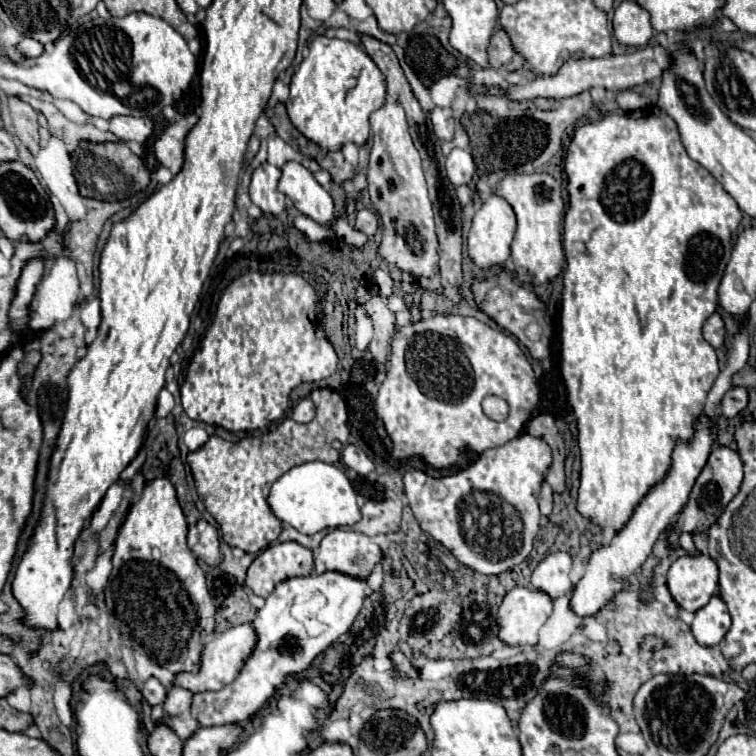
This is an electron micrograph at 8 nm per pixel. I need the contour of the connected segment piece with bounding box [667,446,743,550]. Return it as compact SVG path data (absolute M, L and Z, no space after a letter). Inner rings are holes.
M717 446L705 468L701 470L699 478L695 480L695 486L689 494L689 502L685 504L677 524L671 528L671 532L667 534L667 544L669 548L677 550L679 548L679 536L683 532L689 532L689 534L701 534L701 532L709 532L711 524L723 514L725 506L739 494L739 488L741 488L741 482L743 482L743 462L741 462L741 456L733 450L733 448L727 448L727 446Z

